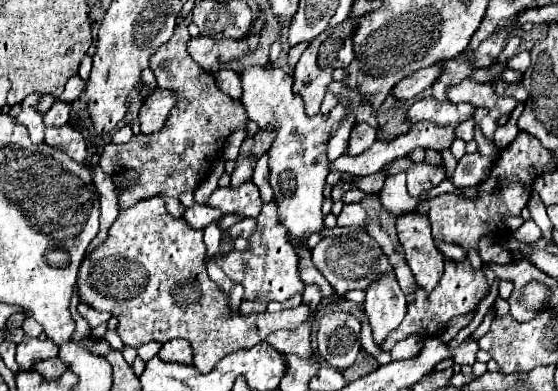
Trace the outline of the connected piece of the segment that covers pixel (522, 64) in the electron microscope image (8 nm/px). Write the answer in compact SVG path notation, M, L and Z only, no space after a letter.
M523 51L507 61L509 68L524 73L531 64L531 56L529 51Z

